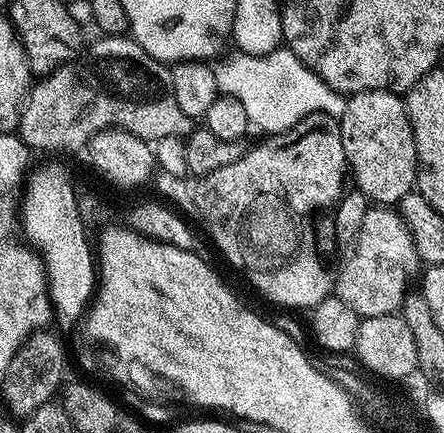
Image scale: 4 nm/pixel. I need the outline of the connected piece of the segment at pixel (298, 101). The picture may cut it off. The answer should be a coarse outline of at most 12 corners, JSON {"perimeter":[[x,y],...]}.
{"perimeter":[[292,50],[237,51],[212,65],[255,130],[285,133],[347,98]]}

